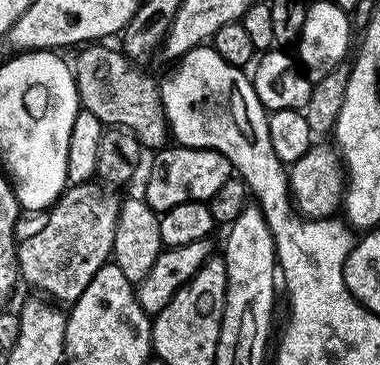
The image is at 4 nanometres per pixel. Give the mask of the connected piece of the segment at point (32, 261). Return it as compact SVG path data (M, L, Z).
M99 184L69 185L56 200L55 205L47 210L40 229L19 238L16 246L16 262L20 264L20 277L28 285L33 285L45 298L59 303L61 306L71 306L90 287L90 279L98 275L98 271L109 264L114 247L114 231L118 227L121 198L107 197L105 190Z

